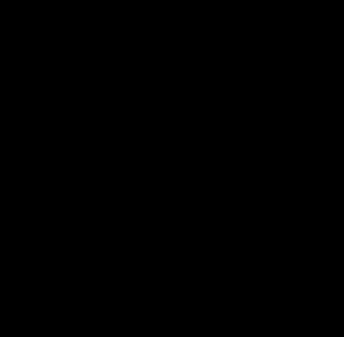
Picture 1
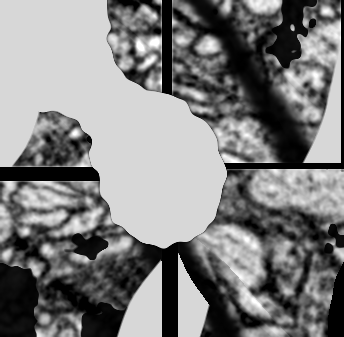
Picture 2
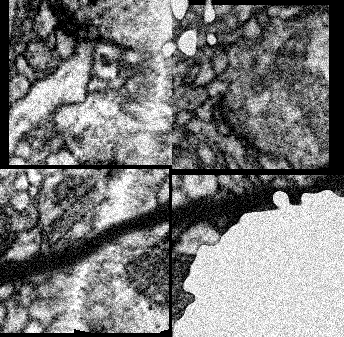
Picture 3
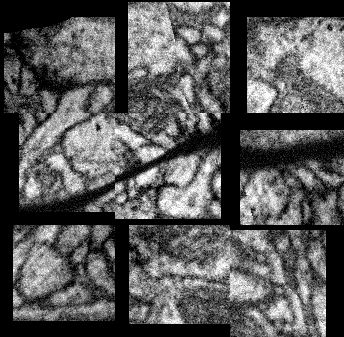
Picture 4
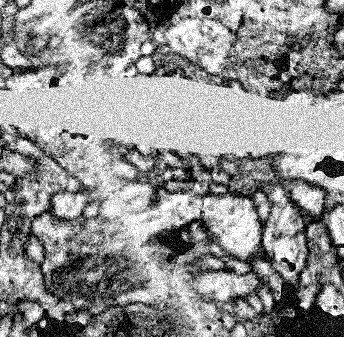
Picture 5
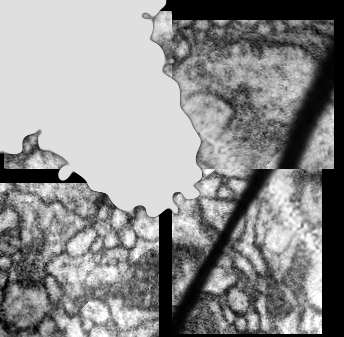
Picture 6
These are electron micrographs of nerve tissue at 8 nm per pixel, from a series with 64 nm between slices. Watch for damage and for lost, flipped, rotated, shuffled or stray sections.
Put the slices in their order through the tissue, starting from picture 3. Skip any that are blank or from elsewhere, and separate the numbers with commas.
3, 4, 6, 5, 2

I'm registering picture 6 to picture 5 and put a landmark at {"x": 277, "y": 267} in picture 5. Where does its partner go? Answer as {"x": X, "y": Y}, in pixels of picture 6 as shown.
{"x": 269, "y": 253}

